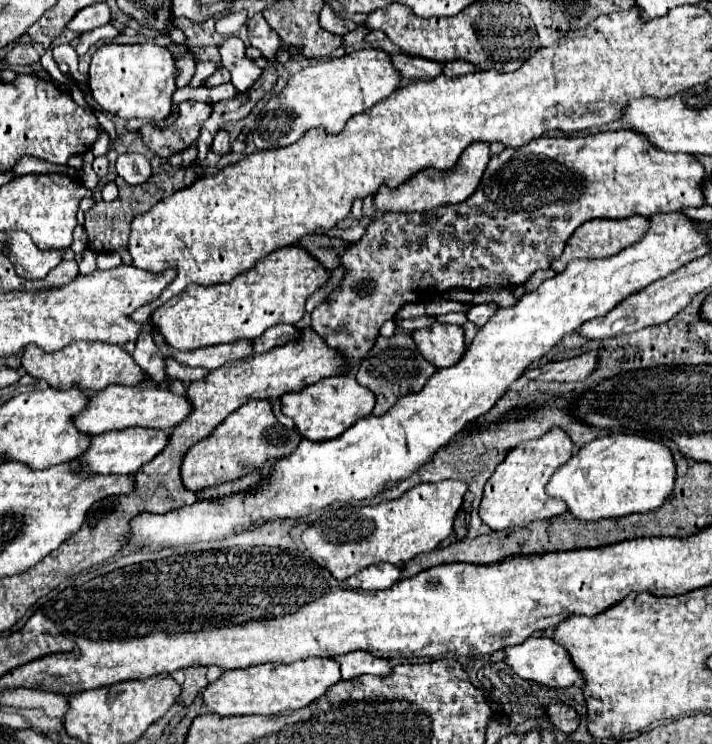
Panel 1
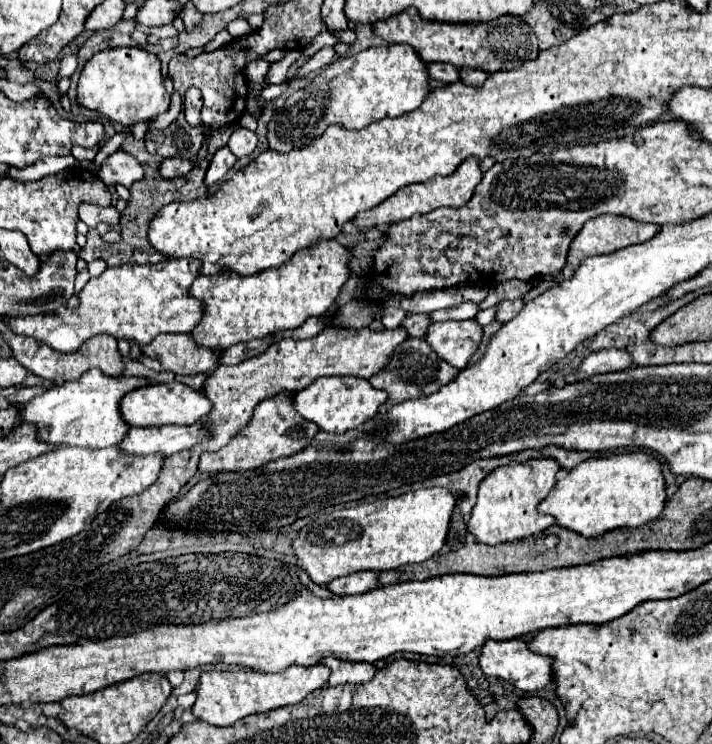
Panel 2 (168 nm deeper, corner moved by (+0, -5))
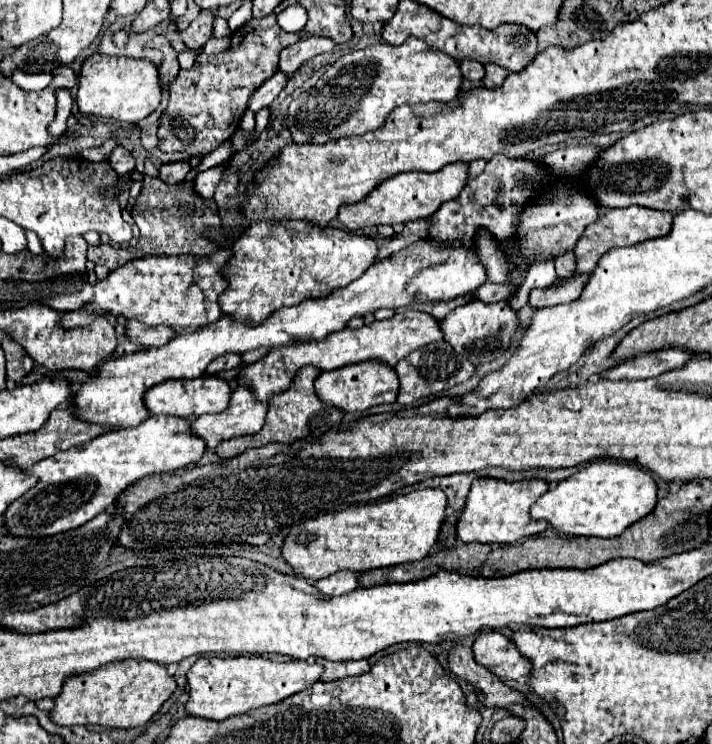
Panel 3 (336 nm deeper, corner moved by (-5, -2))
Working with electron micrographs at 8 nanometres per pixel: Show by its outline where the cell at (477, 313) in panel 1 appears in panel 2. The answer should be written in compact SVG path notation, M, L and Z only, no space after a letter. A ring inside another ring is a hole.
M519 298L519 300L513 300L513 302L511 302L511 300L499 302L499 304L495 306L495 310L497 310L497 312L495 312L495 320L501 322L501 324L503 324L503 322L509 322L509 320L523 308L523 304L525 304L525 302L523 302L521 298Z

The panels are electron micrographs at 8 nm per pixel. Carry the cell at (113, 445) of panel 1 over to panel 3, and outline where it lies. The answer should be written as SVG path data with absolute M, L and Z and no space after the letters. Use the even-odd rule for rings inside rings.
M238 385L230 407L218 415L200 415L192 421L192 431L206 437L208 449L214 449L224 439L258 433L266 421L266 413L268 401L258 401L248 385Z

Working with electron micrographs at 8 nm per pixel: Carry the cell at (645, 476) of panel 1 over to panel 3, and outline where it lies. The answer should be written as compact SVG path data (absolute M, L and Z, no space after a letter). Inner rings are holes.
M594 461L572 477L546 491L530 509L532 519L544 519L556 531L572 537L616 537L622 535L636 519L642 519L656 505L654 477L630 463Z

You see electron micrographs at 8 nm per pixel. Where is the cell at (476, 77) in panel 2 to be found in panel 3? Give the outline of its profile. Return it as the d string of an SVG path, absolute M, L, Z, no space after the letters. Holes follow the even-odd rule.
M486 63L486 79L484 79L484 85L486 87L500 87L508 75L508 71L504 67L498 67L494 63Z

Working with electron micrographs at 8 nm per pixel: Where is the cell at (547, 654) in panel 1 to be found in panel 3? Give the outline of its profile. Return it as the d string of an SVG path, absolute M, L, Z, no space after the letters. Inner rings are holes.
M482 631L472 645L472 653L476 663L500 679L520 679L532 669L528 659L516 651L514 643L498 631Z

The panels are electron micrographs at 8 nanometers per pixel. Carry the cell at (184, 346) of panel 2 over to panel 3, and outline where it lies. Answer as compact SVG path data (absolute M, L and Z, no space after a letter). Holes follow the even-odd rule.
M126 319L126 339L140 345L140 347L152 347L160 343L168 343L172 339L174 331L166 325L156 325L148 327L136 319Z

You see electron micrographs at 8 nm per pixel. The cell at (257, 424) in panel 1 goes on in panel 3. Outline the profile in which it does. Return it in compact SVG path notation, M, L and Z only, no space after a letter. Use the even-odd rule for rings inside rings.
M302 367L296 375L296 381L292 383L292 387L280 395L274 395L270 399L270 411L266 417L264 427L254 433L254 435L244 435L244 437L234 437L228 441L222 441L216 447L216 453L220 455L220 459L230 459L236 457L240 453L244 453L246 449L252 447L264 447L268 443L292 443L296 439L304 439L304 437L320 437L322 433L326 433L328 429L332 429L334 425L338 425L342 421L344 411L326 405L324 401L318 399L316 391L314 391L314 381L320 375L318 367Z

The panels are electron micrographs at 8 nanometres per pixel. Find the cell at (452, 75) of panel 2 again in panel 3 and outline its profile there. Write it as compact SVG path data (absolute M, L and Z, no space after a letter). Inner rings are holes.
M464 59L460 61L460 67L462 67L462 73L468 81L482 81L484 79L484 65L480 61L474 61L474 59Z

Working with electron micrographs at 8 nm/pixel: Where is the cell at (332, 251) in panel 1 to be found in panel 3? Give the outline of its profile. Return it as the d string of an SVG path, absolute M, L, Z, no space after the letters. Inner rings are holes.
M418 219L418 221L414 221L414 223L408 223L406 227L404 227L404 231L400 233L400 235L396 235L396 239L398 239L398 245L402 245L402 247L406 247L406 245L410 245L412 241L418 241L418 239L424 239L430 229L430 225L428 225L428 221L426 219Z

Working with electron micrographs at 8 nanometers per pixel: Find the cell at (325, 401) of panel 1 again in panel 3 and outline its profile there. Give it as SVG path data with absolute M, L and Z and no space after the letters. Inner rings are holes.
M370 359L366 363L354 363L348 367L340 367L336 371L322 371L316 379L316 393L318 397L334 407L340 407L342 411L364 411L368 407L380 405L380 403L394 403L398 397L398 375L394 367Z

